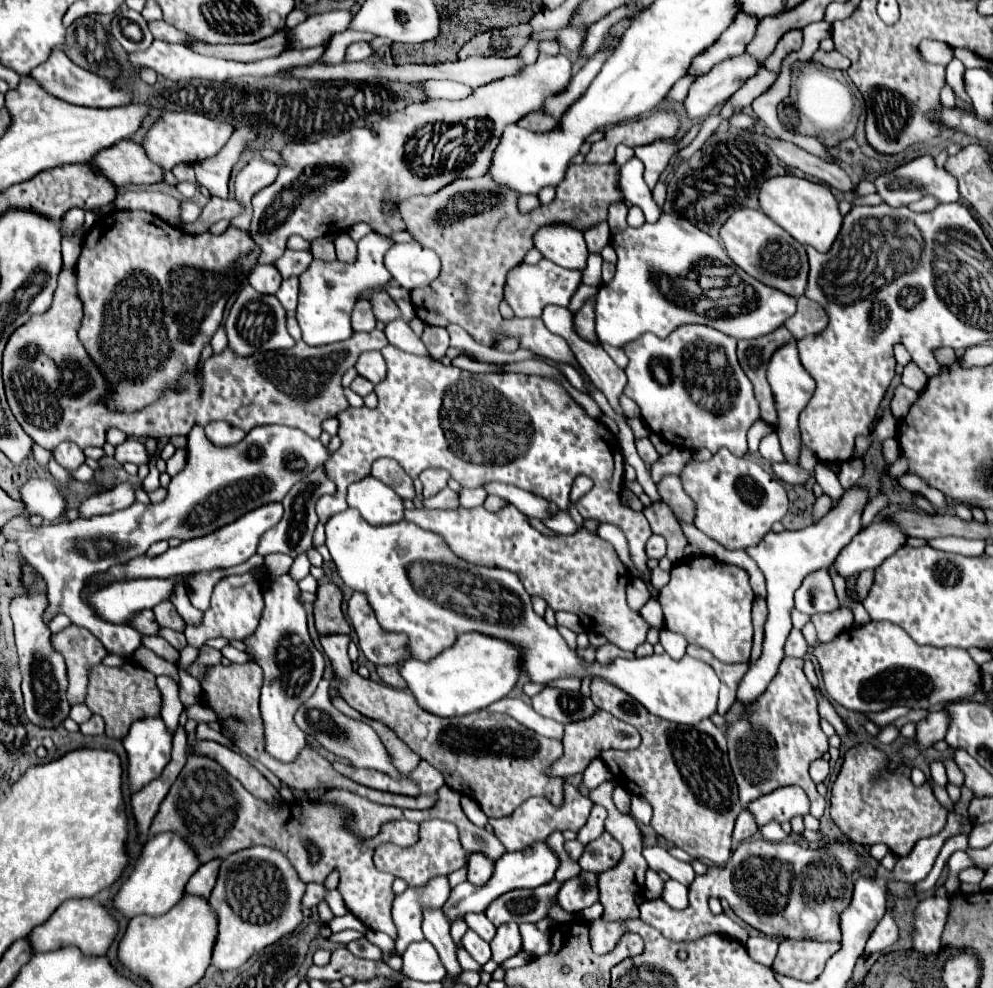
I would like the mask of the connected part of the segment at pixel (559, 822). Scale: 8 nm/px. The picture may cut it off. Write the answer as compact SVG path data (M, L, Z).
M565 783L563 803L559 807L555 807L547 799L531 797L523 805L519 805L511 815L499 817L499 819L489 819L489 825L493 827L493 833L505 845L507 851L521 851L523 847L535 843L535 841L545 841L553 831L567 831L567 829L579 831L585 825L585 821L591 813L591 807L593 807L593 803L589 801L589 797L585 797L575 785Z

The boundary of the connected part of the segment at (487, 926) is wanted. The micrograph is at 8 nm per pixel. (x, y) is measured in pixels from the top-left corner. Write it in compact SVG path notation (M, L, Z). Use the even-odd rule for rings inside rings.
M467 913L463 919L469 925L469 929L473 929L485 941L491 941L497 933L497 927L487 919L485 913Z

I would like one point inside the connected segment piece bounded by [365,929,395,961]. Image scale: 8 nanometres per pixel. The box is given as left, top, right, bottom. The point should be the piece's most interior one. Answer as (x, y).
(384, 942)

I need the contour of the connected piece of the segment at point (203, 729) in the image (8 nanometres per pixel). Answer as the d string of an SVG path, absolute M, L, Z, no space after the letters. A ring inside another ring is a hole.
M199 723L199 725L197 725L197 739L211 739L211 741L219 741L219 743L223 743L223 745L227 745L227 747L231 747L231 745L233 745L231 741L227 741L227 739L221 735L221 731L211 729L211 727L209 727L209 725L205 725L205 723Z

